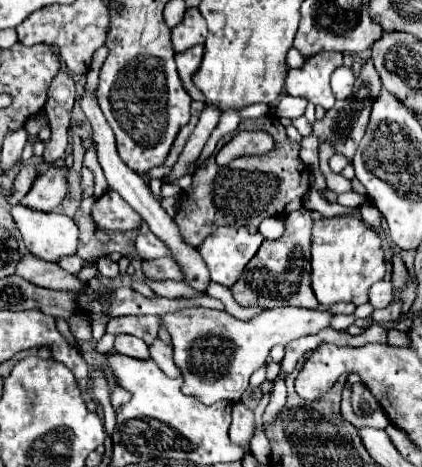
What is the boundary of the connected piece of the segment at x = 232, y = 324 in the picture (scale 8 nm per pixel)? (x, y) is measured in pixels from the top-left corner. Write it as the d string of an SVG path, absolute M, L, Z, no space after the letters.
M188 307L188 309L180 309L178 313L160 315L160 325L168 329L168 333L172 337L172 345L176 347L174 361L182 369L182 377L184 377L182 391L186 395L196 395L202 403L210 405L210 403L216 403L220 399L228 399L234 403L240 401L240 395L248 389L250 375L256 369L260 369L262 365L266 365L268 353L274 345L286 345L288 341L294 341L294 339L300 339L304 335L314 335L322 329L328 329L332 317L334 317L334 313L330 313L330 311L282 307L282 309L262 311L260 315L252 317L250 321L240 321L240 319L232 317L228 311L216 311L216 309L208 309L208 307Z

